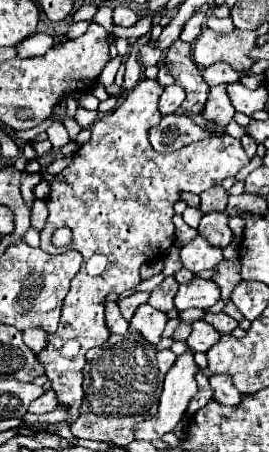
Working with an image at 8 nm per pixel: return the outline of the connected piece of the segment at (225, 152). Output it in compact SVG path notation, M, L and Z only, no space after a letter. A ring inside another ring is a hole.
M144 78L136 84L136 88L132 88L126 94L124 102L116 110L98 118L92 126L92 138L78 150L76 160L56 176L56 180L50 184L50 194L44 198L48 206L48 222L44 230L40 232L40 238L42 238L40 248L48 252L76 250L84 258L78 274L72 280L68 296L64 298L60 326L54 334L48 334L48 344L38 354L38 362L44 366L46 376L58 394L58 402L62 406L68 406L70 410L70 418L66 420L68 424L76 420L78 408L84 396L82 368L86 364L86 352L94 346L104 344L110 336L106 322L104 322L106 294L108 292L122 294L130 290L132 286L136 286L140 282L140 274L138 274L140 266L148 260L160 258L174 244L174 224L172 224L174 208L172 206L180 198L180 190L194 190L196 194L200 194L200 190L204 192L208 188L220 186L224 178L236 176L236 172L250 162L240 140L232 136L200 140L200 142L194 142L192 146L184 146L178 152L170 152L170 154L156 152L150 146L148 130L156 126L162 118L158 110L158 100L160 100L162 90L164 88L156 80ZM60 226L68 226L74 234L72 242L66 248L56 248L50 244L52 232Z

